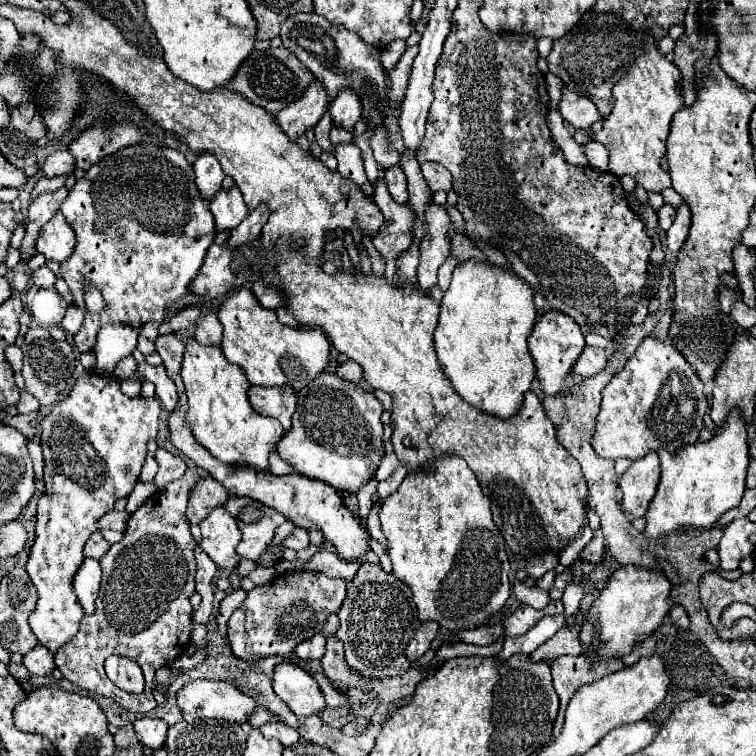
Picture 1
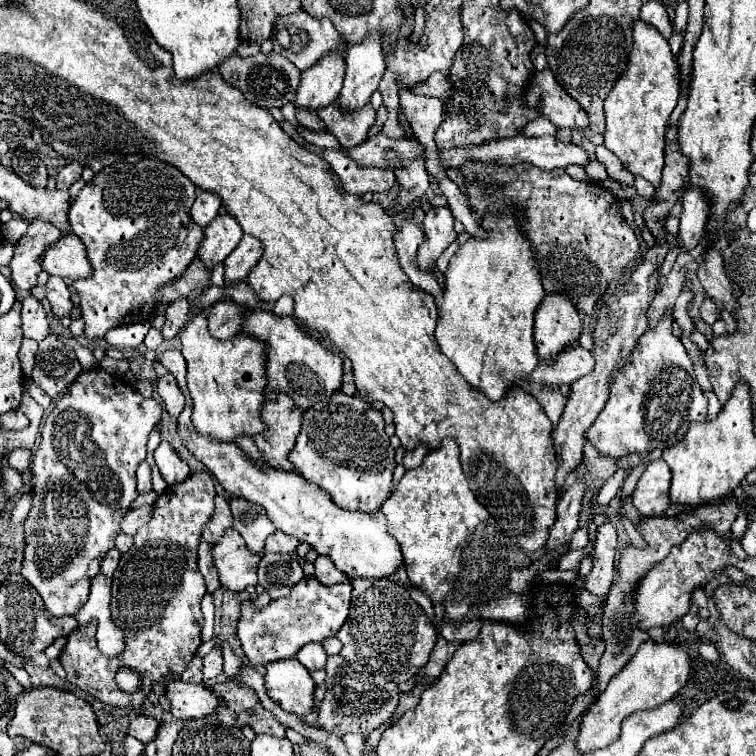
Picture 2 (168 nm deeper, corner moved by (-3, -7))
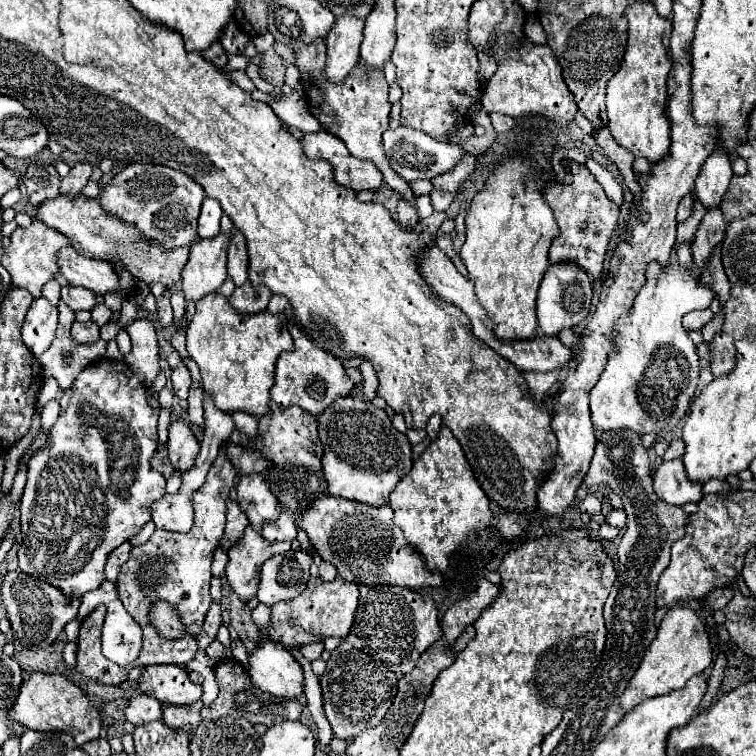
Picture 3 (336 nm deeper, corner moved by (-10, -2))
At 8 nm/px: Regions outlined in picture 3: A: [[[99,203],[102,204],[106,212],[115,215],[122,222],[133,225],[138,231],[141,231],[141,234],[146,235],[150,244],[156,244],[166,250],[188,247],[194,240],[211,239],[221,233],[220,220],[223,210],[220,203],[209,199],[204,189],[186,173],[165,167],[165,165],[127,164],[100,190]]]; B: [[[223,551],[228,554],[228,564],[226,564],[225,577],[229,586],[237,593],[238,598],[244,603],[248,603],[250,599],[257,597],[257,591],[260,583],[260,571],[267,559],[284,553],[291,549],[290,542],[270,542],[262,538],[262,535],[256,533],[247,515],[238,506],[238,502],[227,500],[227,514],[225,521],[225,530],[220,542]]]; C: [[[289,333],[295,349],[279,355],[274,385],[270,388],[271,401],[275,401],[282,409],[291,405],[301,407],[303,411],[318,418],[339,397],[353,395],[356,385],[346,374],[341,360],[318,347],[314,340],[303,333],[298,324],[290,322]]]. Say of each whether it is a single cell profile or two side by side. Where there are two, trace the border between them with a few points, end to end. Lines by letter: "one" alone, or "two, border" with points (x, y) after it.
A: two, border (206, 195), (200, 205), (196, 222), (196, 236), (198, 238)
B: two, border (249, 526), (243, 531), (242, 536), (226, 551)
C: one

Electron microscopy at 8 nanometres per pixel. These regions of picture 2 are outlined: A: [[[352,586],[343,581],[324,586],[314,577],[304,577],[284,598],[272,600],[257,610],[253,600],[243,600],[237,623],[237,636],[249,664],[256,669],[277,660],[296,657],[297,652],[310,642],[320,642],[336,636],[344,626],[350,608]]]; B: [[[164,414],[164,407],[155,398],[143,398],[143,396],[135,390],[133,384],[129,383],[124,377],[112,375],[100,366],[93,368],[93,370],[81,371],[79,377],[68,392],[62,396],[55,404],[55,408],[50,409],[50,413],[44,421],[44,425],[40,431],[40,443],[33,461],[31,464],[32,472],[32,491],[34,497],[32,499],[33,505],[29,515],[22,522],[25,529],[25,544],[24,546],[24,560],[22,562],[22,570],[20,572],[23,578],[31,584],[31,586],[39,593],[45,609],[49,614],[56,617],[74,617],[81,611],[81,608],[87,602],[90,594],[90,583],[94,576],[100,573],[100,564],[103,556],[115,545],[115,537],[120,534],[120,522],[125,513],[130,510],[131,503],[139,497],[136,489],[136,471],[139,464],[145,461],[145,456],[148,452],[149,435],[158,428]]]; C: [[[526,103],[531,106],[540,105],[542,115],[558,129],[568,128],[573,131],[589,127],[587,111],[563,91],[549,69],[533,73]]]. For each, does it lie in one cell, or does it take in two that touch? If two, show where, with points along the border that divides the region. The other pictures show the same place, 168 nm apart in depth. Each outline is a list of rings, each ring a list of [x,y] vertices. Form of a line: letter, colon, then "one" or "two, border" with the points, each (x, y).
A: one
B: one
C: one

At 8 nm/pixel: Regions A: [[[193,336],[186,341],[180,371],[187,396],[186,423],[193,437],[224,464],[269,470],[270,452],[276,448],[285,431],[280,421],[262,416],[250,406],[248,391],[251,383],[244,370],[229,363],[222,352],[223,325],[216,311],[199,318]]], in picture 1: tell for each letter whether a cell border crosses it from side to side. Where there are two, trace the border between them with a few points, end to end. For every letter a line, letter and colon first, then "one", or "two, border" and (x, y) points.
A: two, border (193, 337), (201, 344), (220, 345)

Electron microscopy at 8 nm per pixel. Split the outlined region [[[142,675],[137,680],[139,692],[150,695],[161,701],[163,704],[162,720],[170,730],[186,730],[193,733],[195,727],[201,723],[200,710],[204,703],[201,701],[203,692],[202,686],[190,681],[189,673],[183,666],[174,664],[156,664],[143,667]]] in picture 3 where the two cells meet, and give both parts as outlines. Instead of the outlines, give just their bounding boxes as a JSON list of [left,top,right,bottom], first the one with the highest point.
[[137,664,202,706],[162,700,203,734]]

